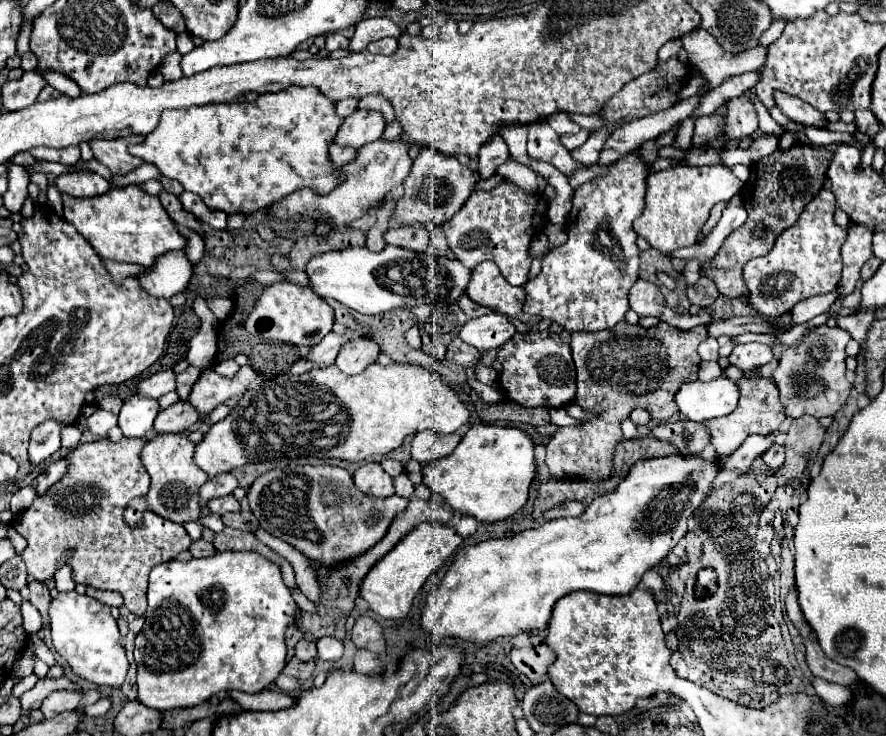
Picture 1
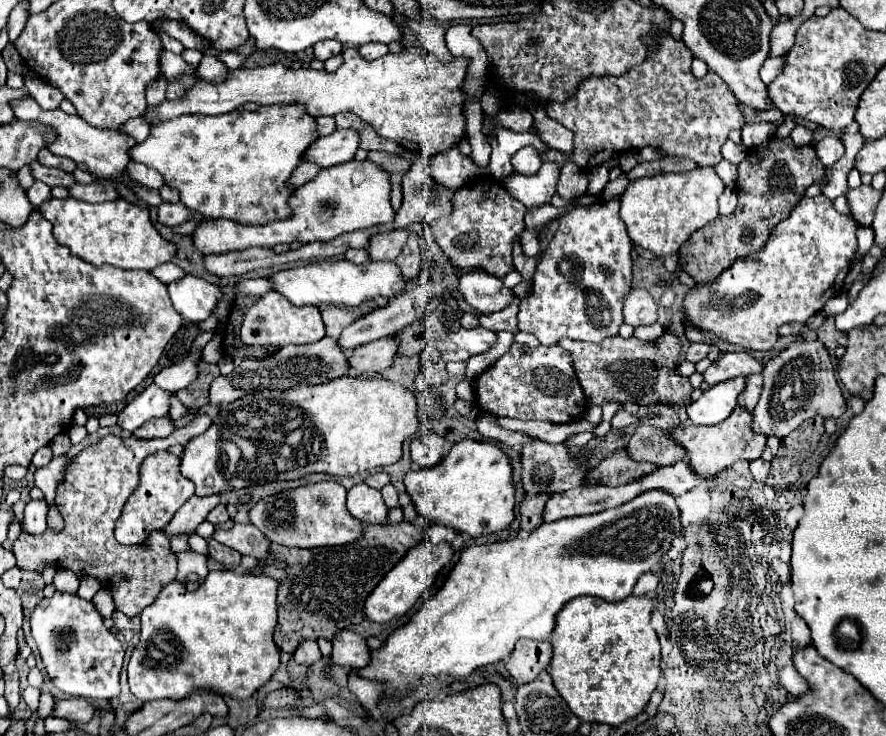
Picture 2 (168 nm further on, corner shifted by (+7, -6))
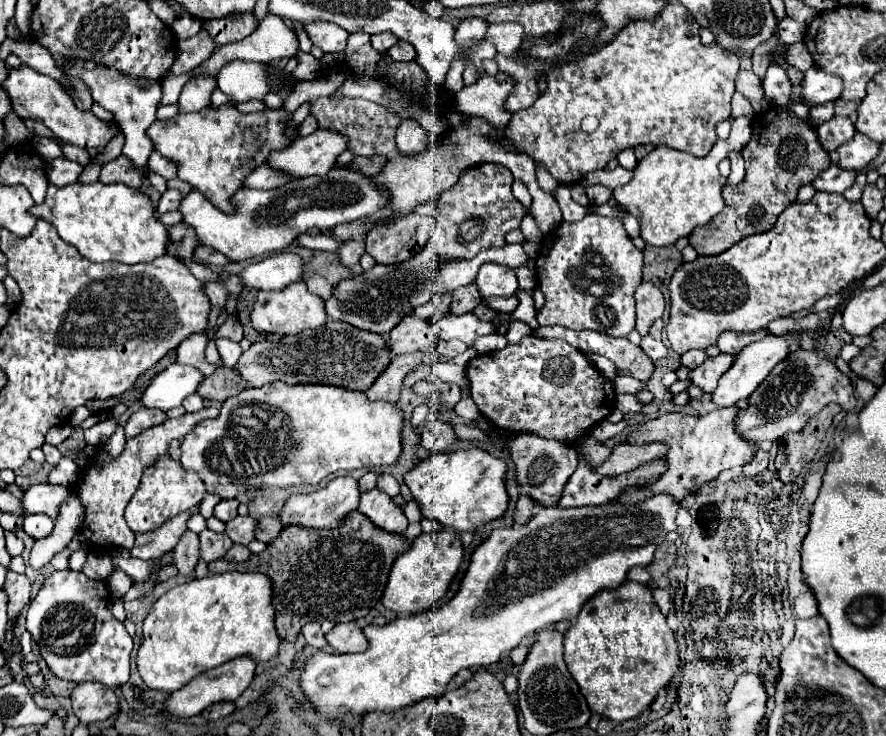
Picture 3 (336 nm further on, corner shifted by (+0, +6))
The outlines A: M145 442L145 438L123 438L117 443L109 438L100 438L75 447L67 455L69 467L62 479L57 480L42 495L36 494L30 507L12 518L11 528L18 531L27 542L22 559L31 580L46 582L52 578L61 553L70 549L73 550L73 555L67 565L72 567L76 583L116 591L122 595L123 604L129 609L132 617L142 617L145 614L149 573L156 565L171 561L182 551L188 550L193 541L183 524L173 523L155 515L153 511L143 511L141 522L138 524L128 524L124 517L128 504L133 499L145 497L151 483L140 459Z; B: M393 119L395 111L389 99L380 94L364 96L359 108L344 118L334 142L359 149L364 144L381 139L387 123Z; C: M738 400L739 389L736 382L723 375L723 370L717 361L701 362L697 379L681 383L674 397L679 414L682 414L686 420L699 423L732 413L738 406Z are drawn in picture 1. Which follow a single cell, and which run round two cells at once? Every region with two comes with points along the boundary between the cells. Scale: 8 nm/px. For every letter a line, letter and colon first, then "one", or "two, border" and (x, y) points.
A: one
B: two, border (359, 108), (378, 110), (383, 115), (386, 124)
C: two, border (722, 373), (720, 376), (709, 381), (697, 378)

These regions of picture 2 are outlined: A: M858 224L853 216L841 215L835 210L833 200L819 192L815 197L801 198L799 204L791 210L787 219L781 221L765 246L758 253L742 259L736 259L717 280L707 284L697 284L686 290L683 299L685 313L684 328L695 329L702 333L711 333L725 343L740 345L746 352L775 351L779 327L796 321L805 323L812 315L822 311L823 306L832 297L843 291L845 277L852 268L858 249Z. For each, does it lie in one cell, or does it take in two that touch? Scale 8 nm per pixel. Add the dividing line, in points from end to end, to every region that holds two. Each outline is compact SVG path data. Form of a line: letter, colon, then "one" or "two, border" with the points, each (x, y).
A: one

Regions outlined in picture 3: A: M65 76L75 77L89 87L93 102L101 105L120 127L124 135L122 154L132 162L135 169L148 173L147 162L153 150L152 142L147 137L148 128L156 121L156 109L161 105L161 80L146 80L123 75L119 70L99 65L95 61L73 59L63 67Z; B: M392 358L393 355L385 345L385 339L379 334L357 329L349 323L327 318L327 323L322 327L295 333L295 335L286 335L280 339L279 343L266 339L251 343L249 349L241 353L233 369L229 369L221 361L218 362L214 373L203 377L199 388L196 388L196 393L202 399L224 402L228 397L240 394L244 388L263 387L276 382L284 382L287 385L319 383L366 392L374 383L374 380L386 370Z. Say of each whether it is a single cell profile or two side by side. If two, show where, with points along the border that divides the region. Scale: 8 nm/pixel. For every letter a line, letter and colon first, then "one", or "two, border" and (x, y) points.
A: one
B: two, border (233, 367), (240, 377), (247, 387)

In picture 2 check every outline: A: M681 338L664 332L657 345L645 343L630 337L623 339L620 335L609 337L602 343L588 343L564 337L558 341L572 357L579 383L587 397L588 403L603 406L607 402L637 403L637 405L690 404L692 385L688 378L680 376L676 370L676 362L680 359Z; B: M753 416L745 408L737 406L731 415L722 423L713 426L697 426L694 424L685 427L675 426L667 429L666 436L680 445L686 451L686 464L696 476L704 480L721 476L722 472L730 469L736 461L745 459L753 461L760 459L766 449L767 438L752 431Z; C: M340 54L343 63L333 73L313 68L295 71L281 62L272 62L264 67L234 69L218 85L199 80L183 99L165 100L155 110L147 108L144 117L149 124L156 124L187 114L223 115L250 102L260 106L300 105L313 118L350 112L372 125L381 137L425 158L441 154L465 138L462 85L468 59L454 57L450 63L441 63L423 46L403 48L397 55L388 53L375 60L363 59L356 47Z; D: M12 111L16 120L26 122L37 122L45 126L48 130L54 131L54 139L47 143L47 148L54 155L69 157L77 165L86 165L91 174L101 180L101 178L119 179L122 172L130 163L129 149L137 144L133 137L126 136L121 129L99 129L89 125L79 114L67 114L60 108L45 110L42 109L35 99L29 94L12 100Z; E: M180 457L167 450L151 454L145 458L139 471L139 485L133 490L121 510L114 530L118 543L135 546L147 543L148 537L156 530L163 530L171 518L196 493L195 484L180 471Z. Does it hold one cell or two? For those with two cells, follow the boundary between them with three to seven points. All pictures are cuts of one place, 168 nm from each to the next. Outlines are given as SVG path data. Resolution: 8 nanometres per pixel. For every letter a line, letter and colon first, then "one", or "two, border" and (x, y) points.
A: one
B: one
C: one
D: one
E: one

